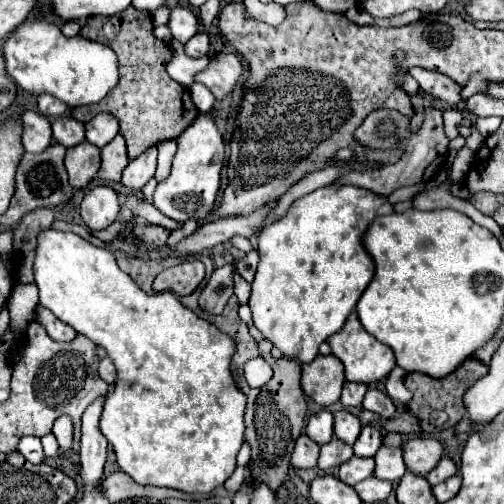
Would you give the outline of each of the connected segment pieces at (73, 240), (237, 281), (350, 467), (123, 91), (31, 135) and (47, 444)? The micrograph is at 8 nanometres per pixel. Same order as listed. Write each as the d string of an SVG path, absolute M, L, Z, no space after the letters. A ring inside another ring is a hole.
M46 229L38 235L38 249L36 249L36 259L34 259L34 279L36 285L40 289L40 303L42 307L50 309L60 321L72 325L76 329L76 333L88 337L90 341L94 341L96 345L100 345L102 349L106 349L108 357L112 359L112 363L116 365L116 381L112 383L104 407L102 407L102 415L100 415L100 431L104 433L104 437L108 439L108 443L114 447L118 465L124 473L132 475L132 479L136 479L136 483L140 485L154 485L154 487L172 487L172 489L180 489L186 493L210 493L216 487L224 485L224 481L232 475L232 471L236 469L236 455L244 443L244 409L246 409L246 395L236 387L232 373L230 373L230 361L232 355L236 353L236 341L226 335L224 331L220 331L216 325L208 323L206 319L200 319L194 311L190 311L188 307L184 307L172 293L164 291L164 293L146 293L142 291L128 273L124 273L118 263L116 257L102 247L94 247L92 243L88 243L86 239L82 239L76 233L64 233L64 231L54 231L54 229Z
M238 273L234 275L234 293L236 293L240 305L248 303L248 299L250 299L250 283L246 283Z
M352 457L350 461L342 463L340 465L340 471L338 471L338 477L348 483L348 485L356 485L360 483L362 479L370 477L374 473L374 459L360 459L360 457Z
M128 7L118 15L92 15L86 19L80 35L108 45L118 55L120 79L100 103L72 109L72 117L80 123L88 123L98 113L110 113L116 117L120 123L120 135L128 145L128 159L136 159L160 141L176 139L198 117L188 87L176 83L166 71L166 65L172 59L172 49L168 43L154 37L150 13Z
M24 111L20 115L20 119L22 119L22 145L24 145L24 151L28 151L28 153L44 151L44 147L48 147L50 141L52 141L50 121L44 119L44 115L34 113L34 111Z
M48 433L46 437L42 437L42 445L44 445L44 453L46 453L46 457L58 457L58 455L60 455L56 437L54 437L52 433Z

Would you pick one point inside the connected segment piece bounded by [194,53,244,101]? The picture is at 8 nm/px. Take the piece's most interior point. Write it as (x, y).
(221, 76)

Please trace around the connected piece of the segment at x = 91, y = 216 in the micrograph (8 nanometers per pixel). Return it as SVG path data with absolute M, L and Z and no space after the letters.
M108 185L92 187L84 195L80 205L80 215L92 231L100 231L112 225L118 217L118 211L120 211L118 193Z

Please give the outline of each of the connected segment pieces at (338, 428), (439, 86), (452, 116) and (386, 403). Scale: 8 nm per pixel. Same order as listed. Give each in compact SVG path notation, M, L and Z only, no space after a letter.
M336 411L334 413L334 435L342 439L344 443L354 443L362 431L362 425L358 417L354 417L348 411Z
M410 67L408 73L420 83L420 87L426 93L430 93L436 99L442 99L442 101L450 103L452 107L462 99L460 97L462 87L454 79L450 79L448 75L444 75L444 73L422 69L422 67Z
M452 109L452 111L446 111L446 113L444 113L444 131L446 131L448 139L458 137L458 129L456 129L456 125L458 125L460 121L462 121L462 113L460 113L460 111Z
M370 389L362 401L362 407L368 409L368 411L374 411L378 415L394 415L396 413L396 407L392 403L392 399L380 391L380 389Z

